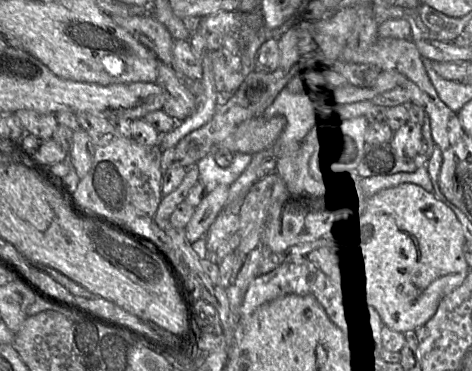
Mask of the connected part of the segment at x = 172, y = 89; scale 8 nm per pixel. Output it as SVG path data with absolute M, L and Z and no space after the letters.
M158 60L155 83L164 93L163 111L172 117L176 124L194 112L196 101L193 93L170 66Z

